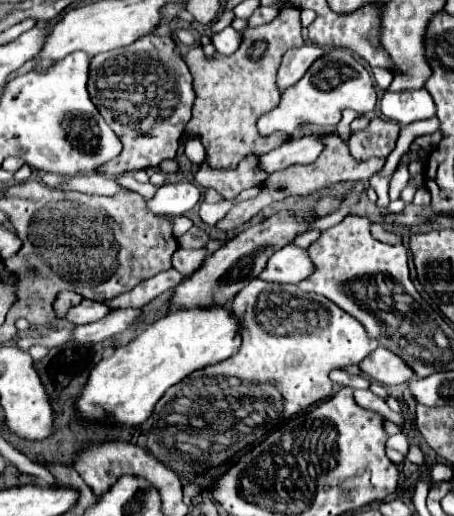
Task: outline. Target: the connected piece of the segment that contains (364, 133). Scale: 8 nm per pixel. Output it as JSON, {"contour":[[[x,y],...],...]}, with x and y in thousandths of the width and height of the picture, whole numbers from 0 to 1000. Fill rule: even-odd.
{"contour":[[[828,225],[815,233],[815,240],[802,252],[775,256],[767,271],[771,298],[784,310],[806,310],[815,302],[850,306],[868,291],[877,260],[881,260],[881,240]]]}

